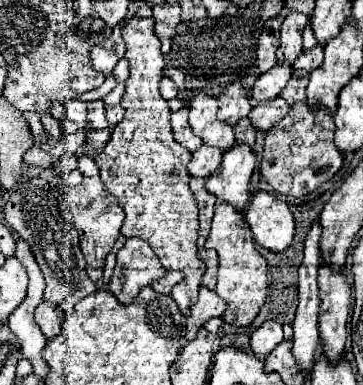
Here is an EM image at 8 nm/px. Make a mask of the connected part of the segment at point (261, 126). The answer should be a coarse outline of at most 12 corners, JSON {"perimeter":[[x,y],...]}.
{"perimeter":[[282,97],[258,103],[248,119],[256,131],[270,131],[288,115]]}

